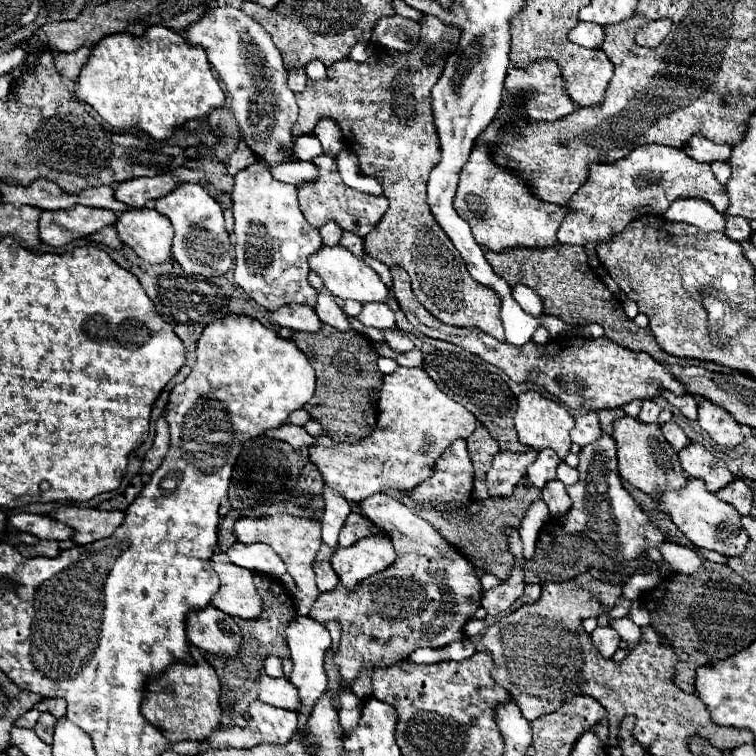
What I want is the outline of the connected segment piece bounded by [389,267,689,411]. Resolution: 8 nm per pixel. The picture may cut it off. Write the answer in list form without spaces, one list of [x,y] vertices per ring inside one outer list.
[[[389,267],[393,277],[393,297],[397,299],[401,311],[409,319],[409,323],[431,339],[449,341],[459,345],[473,355],[481,357],[483,361],[499,367],[507,373],[515,383],[535,383],[555,395],[561,403],[573,409],[615,409],[631,403],[633,399],[655,399],[663,389],[675,395],[687,395],[689,391],[685,385],[673,377],[661,363],[657,363],[647,353],[625,351],[625,347],[617,347],[617,343],[609,343],[609,339],[587,339],[587,337],[573,337],[573,339],[553,339],[547,345],[537,345],[529,341],[525,347],[513,347],[511,343],[501,343],[483,331],[469,329],[469,327],[449,327],[429,315],[425,307],[415,299],[409,283],[409,275],[403,267]]]

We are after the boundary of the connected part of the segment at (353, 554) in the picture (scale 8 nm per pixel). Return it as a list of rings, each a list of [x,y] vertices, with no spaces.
[[[367,537],[347,549],[335,549],[331,555],[331,567],[339,575],[339,583],[347,591],[355,591],[357,585],[387,569],[397,559],[393,545],[385,537]]]

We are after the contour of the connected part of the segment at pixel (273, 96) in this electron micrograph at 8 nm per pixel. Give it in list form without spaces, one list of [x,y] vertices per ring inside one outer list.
[[[213,7],[185,27],[185,41],[207,51],[209,63],[231,93],[239,131],[245,135],[245,143],[255,151],[257,159],[269,167],[297,161],[285,157],[281,151],[281,147],[293,147],[291,127],[297,121],[297,103],[293,91],[287,87],[287,69],[283,67],[279,49],[273,45],[269,33],[241,9]]]

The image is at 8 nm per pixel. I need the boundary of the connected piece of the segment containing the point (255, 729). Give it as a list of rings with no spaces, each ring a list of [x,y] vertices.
[[[253,701],[249,705],[249,721],[245,727],[231,725],[231,723],[221,723],[217,731],[213,731],[205,741],[213,749],[227,749],[227,747],[237,747],[237,749],[249,749],[261,743],[275,743],[275,745],[285,745],[297,731],[297,713],[265,705],[261,701]]]

